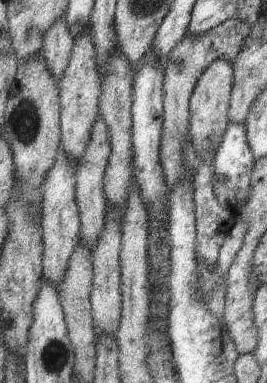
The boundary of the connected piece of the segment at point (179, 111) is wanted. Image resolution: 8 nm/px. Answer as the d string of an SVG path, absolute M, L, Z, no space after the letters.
M233 18L223 21L203 33L203 35L185 35L179 41L171 53L167 55L167 61L163 68L162 76L162 137L161 151L159 152L160 167L162 169L164 183L169 189L173 189L183 177L187 177L187 171L183 167L183 141L188 140L188 128L190 121L190 96L193 95L194 85L198 77L210 63L215 60L233 63L239 49L243 47L243 39L249 37L251 24L243 23Z

